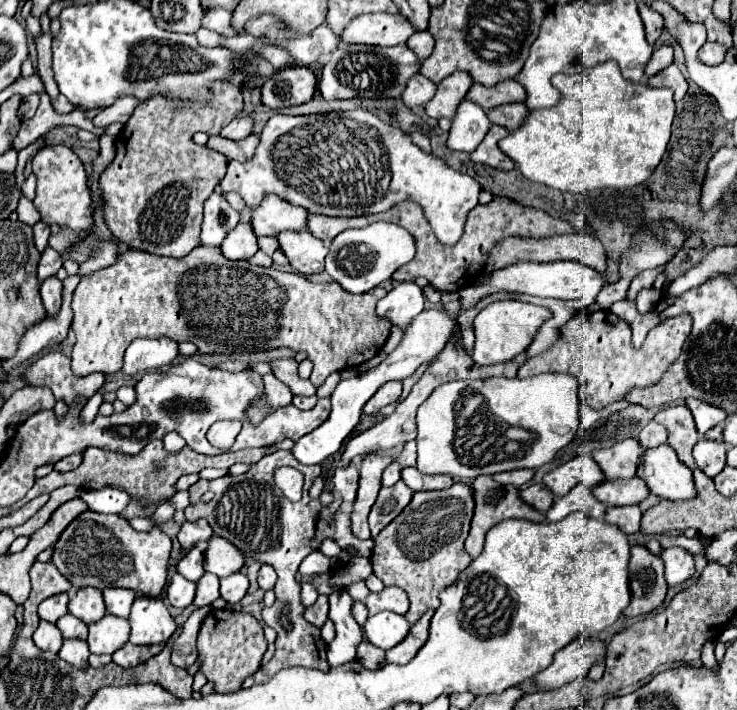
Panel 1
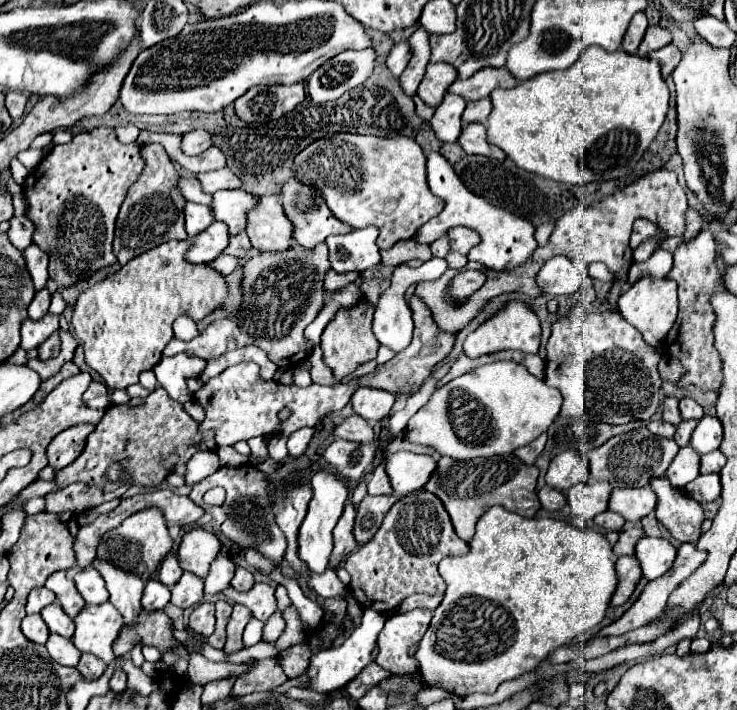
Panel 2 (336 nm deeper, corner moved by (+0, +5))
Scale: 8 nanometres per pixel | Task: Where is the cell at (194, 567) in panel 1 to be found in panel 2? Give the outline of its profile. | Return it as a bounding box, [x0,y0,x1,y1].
[158,557,182,587]

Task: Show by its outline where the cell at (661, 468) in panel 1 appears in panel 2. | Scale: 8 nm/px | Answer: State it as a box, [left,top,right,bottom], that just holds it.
[650,479,704,543]

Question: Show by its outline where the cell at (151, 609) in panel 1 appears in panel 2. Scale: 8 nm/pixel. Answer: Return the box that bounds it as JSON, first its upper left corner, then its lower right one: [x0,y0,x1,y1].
[92,559,144,623]

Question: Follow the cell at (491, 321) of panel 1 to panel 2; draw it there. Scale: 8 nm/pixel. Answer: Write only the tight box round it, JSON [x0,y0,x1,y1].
[464,301,540,359]

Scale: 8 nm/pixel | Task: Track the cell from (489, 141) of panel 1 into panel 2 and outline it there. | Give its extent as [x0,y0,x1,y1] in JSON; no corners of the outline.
[458,123,506,161]

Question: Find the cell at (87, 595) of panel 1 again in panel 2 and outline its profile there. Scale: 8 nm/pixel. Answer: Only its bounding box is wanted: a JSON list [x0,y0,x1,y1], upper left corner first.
[46,571,86,617]

